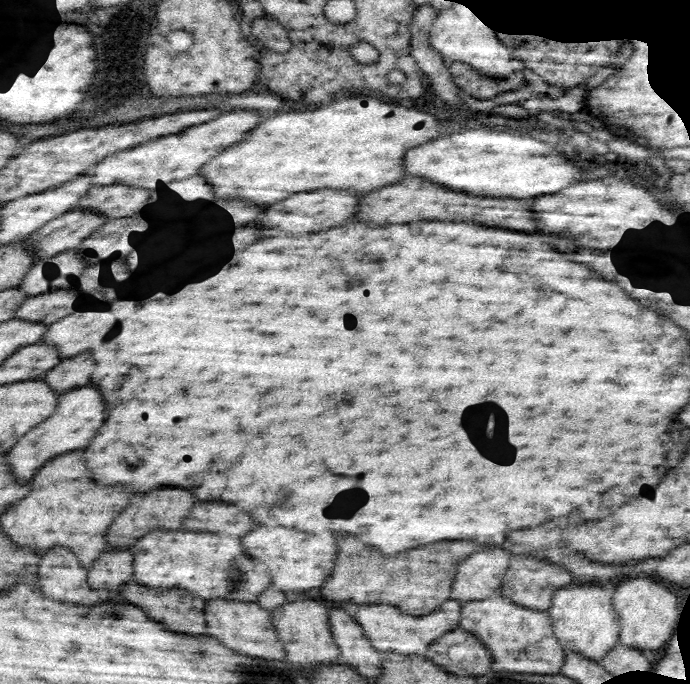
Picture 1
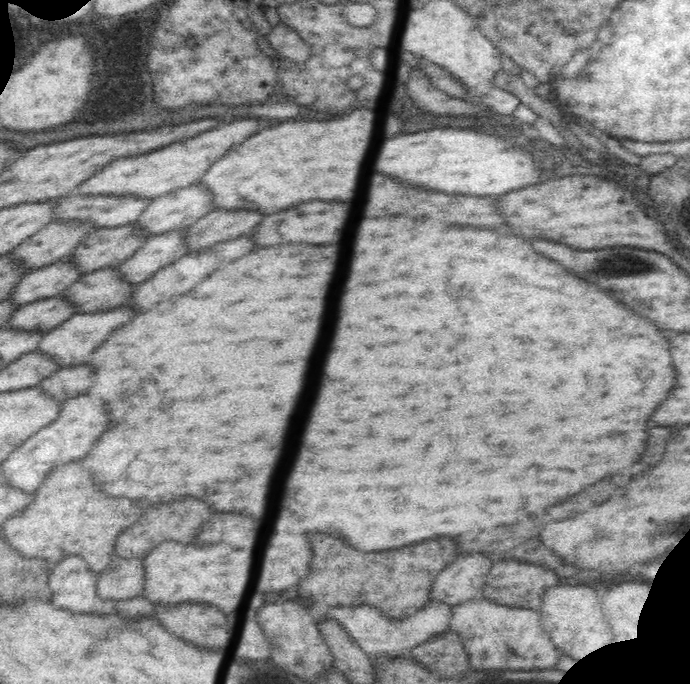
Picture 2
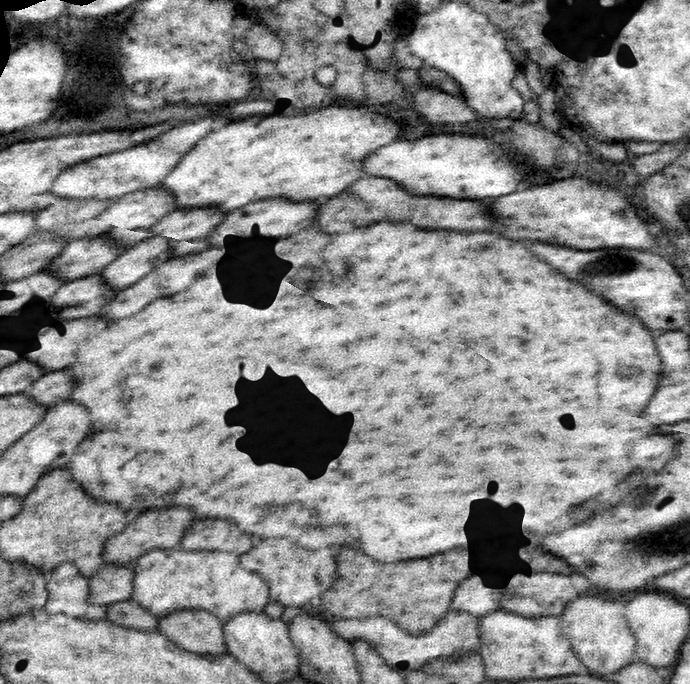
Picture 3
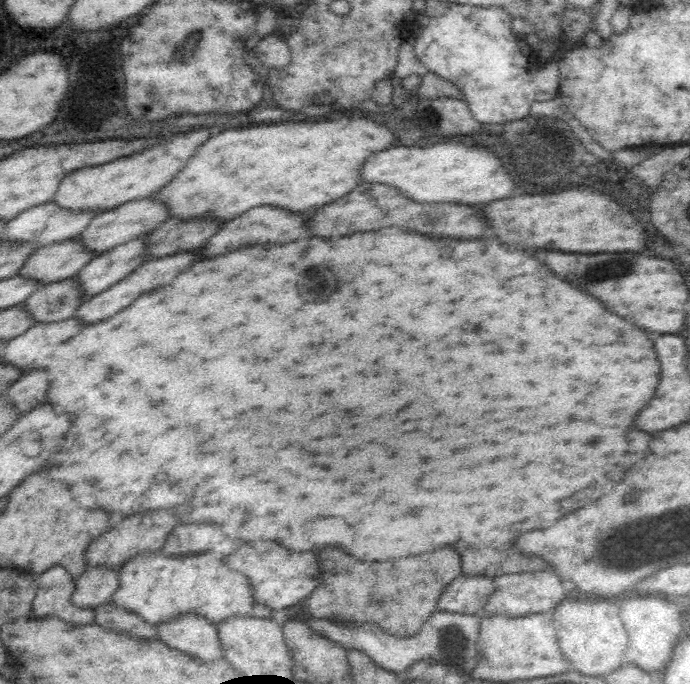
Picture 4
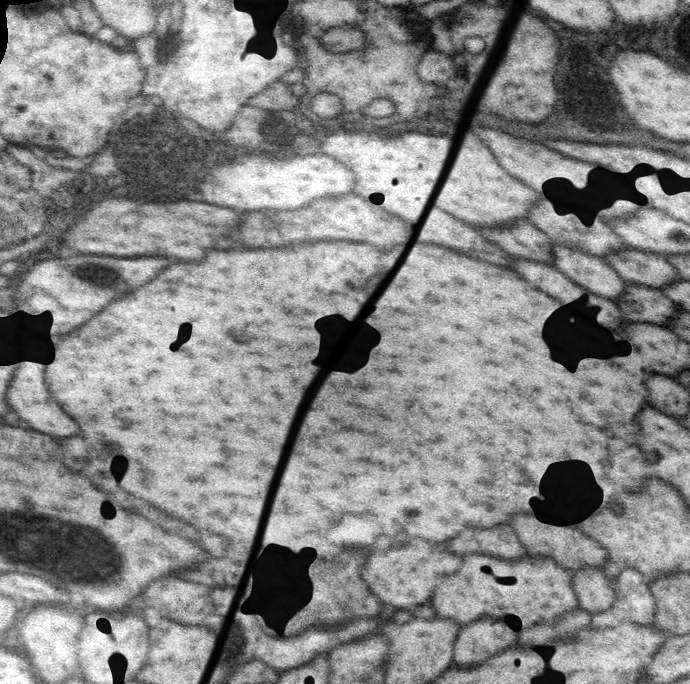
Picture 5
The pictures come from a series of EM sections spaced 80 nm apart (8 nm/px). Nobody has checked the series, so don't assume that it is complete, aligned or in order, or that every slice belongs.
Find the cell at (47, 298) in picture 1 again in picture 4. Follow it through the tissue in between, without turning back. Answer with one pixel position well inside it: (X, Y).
(14, 322)

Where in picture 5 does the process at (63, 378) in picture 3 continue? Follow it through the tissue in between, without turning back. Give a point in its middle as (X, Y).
(667, 397)

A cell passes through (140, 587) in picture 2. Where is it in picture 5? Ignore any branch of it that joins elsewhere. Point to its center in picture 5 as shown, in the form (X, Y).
(593, 590)

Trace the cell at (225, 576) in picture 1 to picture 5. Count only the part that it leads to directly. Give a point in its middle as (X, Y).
(527, 591)

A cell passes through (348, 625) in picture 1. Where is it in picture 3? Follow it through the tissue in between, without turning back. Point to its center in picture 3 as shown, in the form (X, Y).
(377, 677)

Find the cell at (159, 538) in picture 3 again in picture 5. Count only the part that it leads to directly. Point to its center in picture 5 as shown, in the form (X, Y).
(568, 548)

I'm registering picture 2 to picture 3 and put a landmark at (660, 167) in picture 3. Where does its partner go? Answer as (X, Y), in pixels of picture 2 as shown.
(658, 167)

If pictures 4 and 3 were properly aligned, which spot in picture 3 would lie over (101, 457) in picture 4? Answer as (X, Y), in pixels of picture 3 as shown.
(111, 460)

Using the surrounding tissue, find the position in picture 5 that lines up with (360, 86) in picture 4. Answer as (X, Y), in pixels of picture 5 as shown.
(343, 92)

